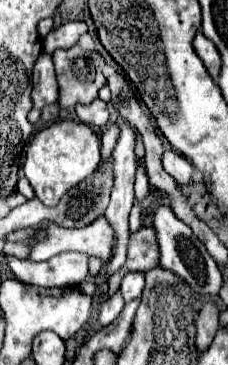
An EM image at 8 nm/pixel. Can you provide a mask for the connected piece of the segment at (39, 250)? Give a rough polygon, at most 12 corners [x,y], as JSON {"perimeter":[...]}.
{"perimeter":[[105,218],[79,230],[43,224],[49,236],[29,260],[79,250],[107,262],[115,236]]}

